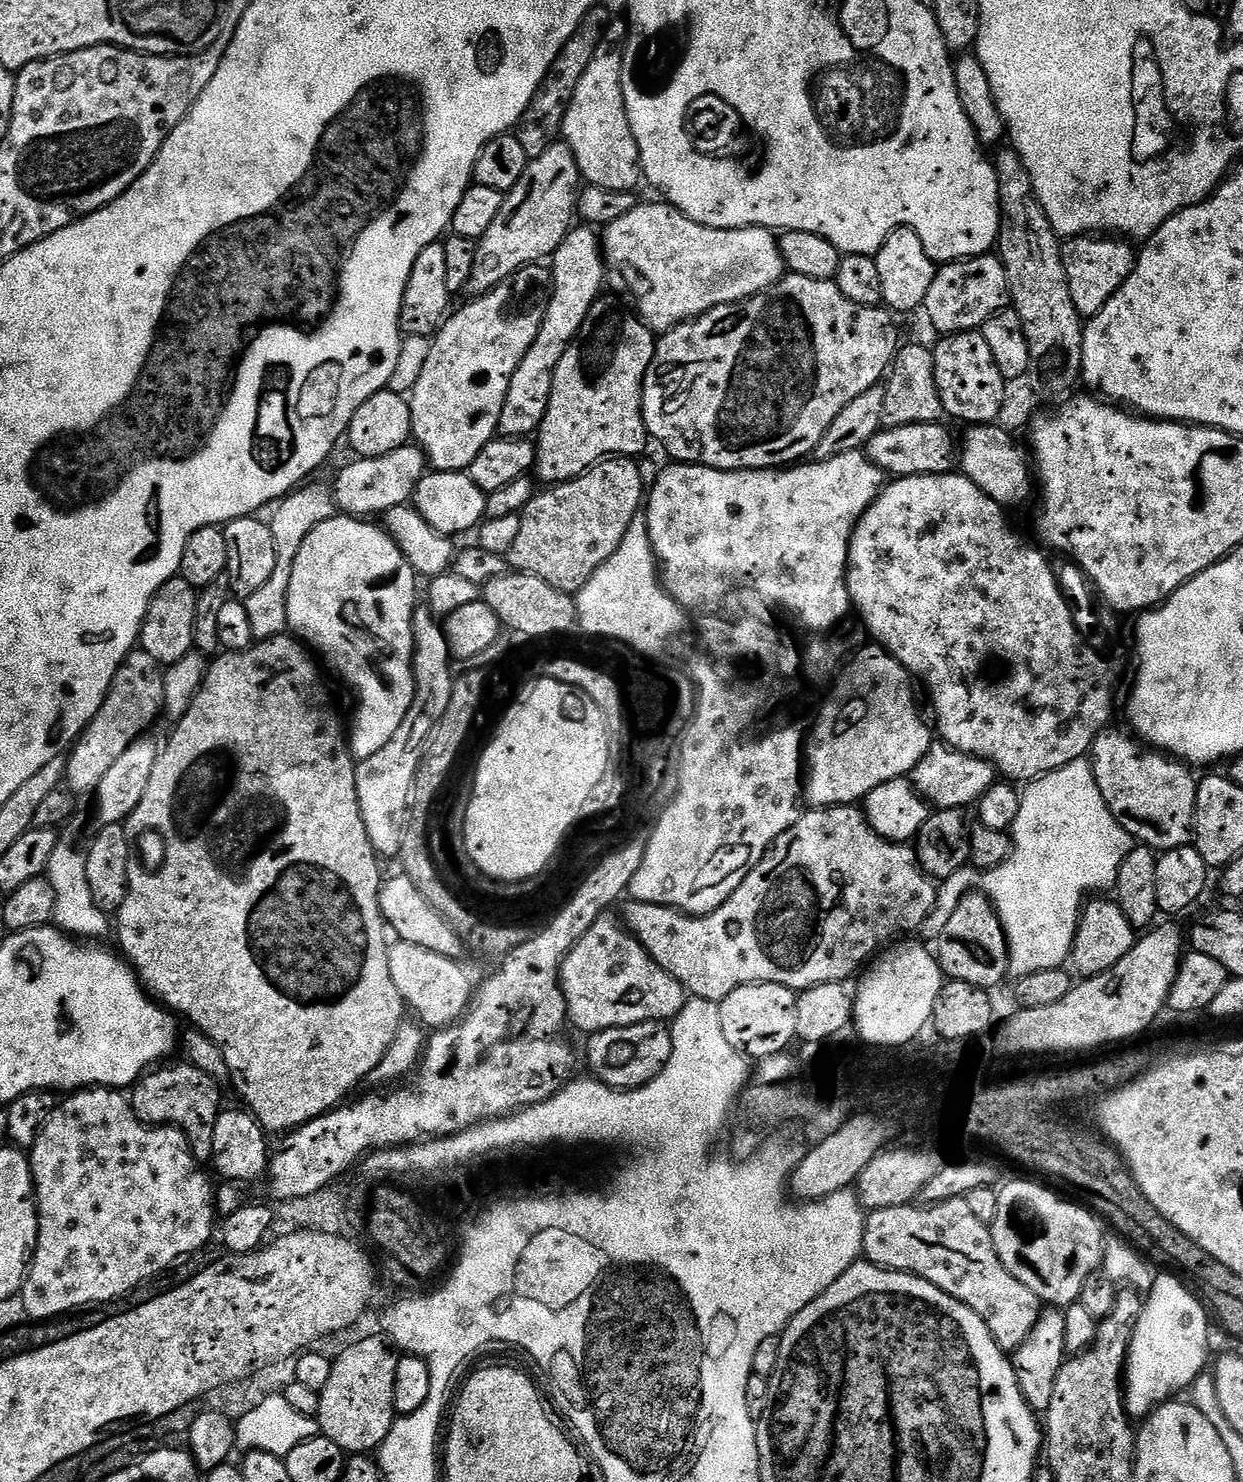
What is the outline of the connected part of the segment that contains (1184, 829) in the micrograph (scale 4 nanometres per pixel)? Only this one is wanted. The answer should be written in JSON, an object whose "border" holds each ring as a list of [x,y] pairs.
{"border":[[[1112,731],[1101,732],[1090,753],[1092,773],[1106,806],[1110,806],[1133,841],[1141,845],[1167,850],[1189,843],[1196,817],[1197,777],[1192,777],[1183,763],[1145,746],[1139,739]]]}

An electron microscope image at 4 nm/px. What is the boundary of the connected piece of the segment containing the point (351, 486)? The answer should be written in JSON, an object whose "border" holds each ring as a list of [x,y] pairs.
{"border":[[[405,446],[403,448],[399,448],[398,450],[394,450],[390,454],[386,454],[385,456],[379,456],[378,458],[356,458],[353,459],[353,461],[353,464],[346,465],[345,468],[337,474],[336,484],[334,483],[334,495],[337,509],[339,509],[341,513],[355,516],[357,518],[372,518],[375,517],[372,516],[375,512],[377,512],[377,514],[383,514],[388,512],[389,509],[394,506],[398,506],[399,504],[408,504],[409,501],[413,499],[418,482],[426,475],[426,457],[423,450],[421,450],[418,446]]]}

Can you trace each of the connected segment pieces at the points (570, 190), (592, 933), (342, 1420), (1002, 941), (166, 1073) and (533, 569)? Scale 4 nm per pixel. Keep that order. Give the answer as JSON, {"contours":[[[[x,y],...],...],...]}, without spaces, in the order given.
{"contours":[[[[551,144],[546,154],[529,159],[522,178],[506,193],[498,218],[494,218],[490,230],[476,241],[474,274],[470,274],[467,291],[472,294],[491,292],[528,264],[547,261],[574,227],[572,216],[574,220],[578,212],[581,188],[582,177],[567,144]]],[[[604,914],[600,916],[598,920],[590,925],[589,929],[585,933],[582,933],[575,943],[568,949],[568,954],[565,956],[560,966],[560,989],[564,992],[565,1006],[568,1010],[568,1014],[573,1025],[576,1024],[584,1031],[584,1034],[591,1033],[593,1031],[593,1022],[602,1022],[604,1028],[614,1028],[617,1026],[623,1026],[627,1023],[630,1024],[641,1024],[643,1020],[655,1020],[657,1022],[668,1022],[671,1021],[681,1010],[684,1008],[684,1001],[686,999],[686,990],[681,986],[679,980],[674,979],[671,974],[667,972],[662,966],[658,966],[658,962],[653,956],[643,948],[639,942],[636,941],[635,936],[624,927],[623,923],[619,919],[611,920],[610,915]]],[[[368,1336],[365,1340],[350,1345],[340,1357],[332,1360],[330,1378],[326,1386],[318,1392],[320,1396],[319,1431],[329,1436],[348,1454],[368,1454],[379,1449],[380,1443],[390,1434],[398,1416],[394,1406],[394,1374],[398,1356],[397,1353],[392,1353],[393,1345],[387,1339],[384,1340],[379,1340],[376,1336]]],[[[983,891],[968,892],[952,908],[934,955],[948,980],[961,980],[976,988],[993,990],[1003,982],[1008,971],[1008,939],[996,908]]],[[[187,1062],[176,1064],[173,1068],[159,1068],[141,1075],[138,1083],[131,1089],[130,1103],[134,1114],[146,1124],[179,1128],[188,1139],[188,1146],[197,1161],[211,1161],[214,1150],[214,1122],[222,1111],[221,1085],[214,1078],[210,1078],[210,1074]]],[[[626,456],[605,458],[573,480],[537,491],[524,511],[519,513],[518,538],[514,538],[514,546],[510,546],[506,553],[509,569],[529,572],[531,576],[542,578],[550,582],[550,586],[569,594],[579,592],[594,575],[596,568],[618,550],[631,519],[645,503],[646,480],[644,484],[644,476],[636,464],[639,463],[635,459]]]]}

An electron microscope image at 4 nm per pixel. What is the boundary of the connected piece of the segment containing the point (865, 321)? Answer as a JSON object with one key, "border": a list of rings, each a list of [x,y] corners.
{"border":[[[788,274],[756,296],[739,300],[737,304],[723,304],[691,322],[682,322],[657,339],[650,370],[646,370],[642,414],[648,435],[672,455],[673,461],[682,464],[704,464],[708,468],[720,468],[724,472],[739,472],[746,468],[779,470],[795,465],[815,453],[826,430],[830,430],[830,422],[834,422],[834,418],[838,418],[838,414],[842,414],[842,410],[846,410],[846,406],[850,406],[850,402],[854,402],[858,394],[866,394],[866,390],[877,387],[887,377],[896,353],[902,347],[900,328],[895,319],[897,317],[887,307],[871,308],[850,302],[850,298],[846,298],[846,294],[838,290],[835,279],[815,280]]]}

